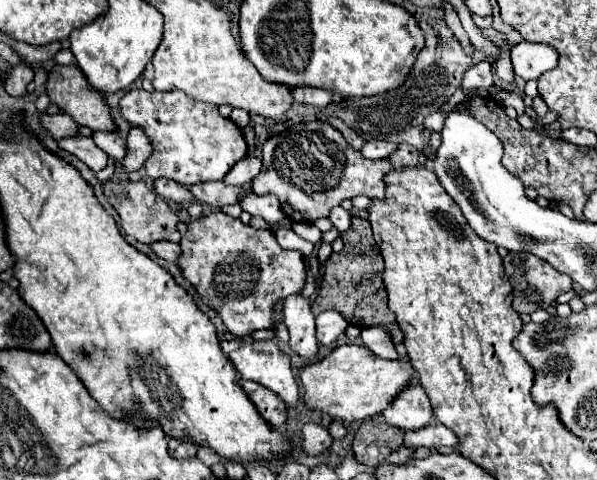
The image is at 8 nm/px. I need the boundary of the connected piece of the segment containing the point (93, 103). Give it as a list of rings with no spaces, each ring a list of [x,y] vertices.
[[[56,65],[48,77],[46,93],[48,93],[50,101],[54,105],[58,105],[64,113],[74,117],[74,121],[78,125],[86,125],[94,131],[118,131],[118,127],[110,115],[110,107],[106,105],[102,93],[98,93],[98,89],[90,87],[86,75],[82,73],[82,69],[78,65]]]

